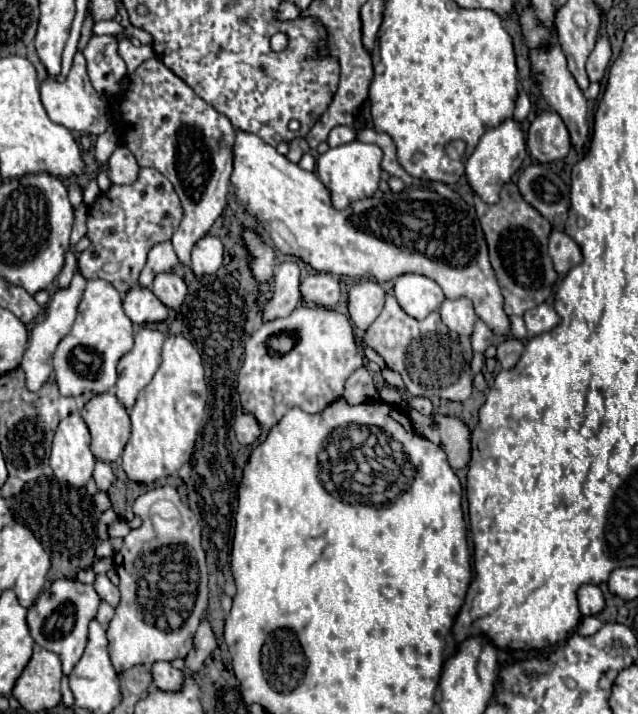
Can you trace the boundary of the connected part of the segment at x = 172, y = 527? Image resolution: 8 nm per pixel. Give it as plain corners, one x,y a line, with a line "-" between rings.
161,486
141,494
133,504
133,512
143,518
143,526
131,530
123,538
125,548
115,554
115,568
121,578
119,584
121,602
115,608
115,616
107,630
109,656
117,674
137,664
151,666
159,660
171,662
175,658
185,658
193,646
193,636
201,622
201,616
207,610
207,598
209,598
205,554
201,548
201,528
189,506
181,502
177,488

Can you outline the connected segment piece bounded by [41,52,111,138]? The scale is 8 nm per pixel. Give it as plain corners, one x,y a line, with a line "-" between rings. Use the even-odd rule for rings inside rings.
81,52
75,54
71,72
67,76
67,80
61,84
55,78
47,78
41,84
41,102
49,114
49,118
55,124
67,126
67,130
75,132
75,134
87,134
91,138
103,134
109,124
111,124
111,112
109,112
109,104
107,100
103,100
95,88
91,86
91,80
87,76
87,68
85,68
85,58

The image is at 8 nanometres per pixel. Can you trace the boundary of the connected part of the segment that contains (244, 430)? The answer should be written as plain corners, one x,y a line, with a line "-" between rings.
241,414
235,418
235,424
233,424
233,430
235,430
235,436
237,440
243,444
243,446
249,446
253,442
259,440
261,436
261,426
259,422
251,416
251,414

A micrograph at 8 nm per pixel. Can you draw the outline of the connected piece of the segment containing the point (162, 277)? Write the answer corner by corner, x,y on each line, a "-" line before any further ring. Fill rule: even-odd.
165,272
165,274
159,274
151,286
151,292
167,306
167,308
179,308
187,296
187,286
185,282
171,274
171,272

